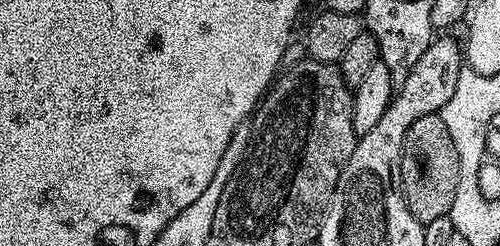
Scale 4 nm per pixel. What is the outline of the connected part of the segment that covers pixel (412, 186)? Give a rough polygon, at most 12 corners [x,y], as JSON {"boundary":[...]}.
{"boundary":[[441,115],[404,135],[402,194],[423,223],[447,216],[460,155]]}

